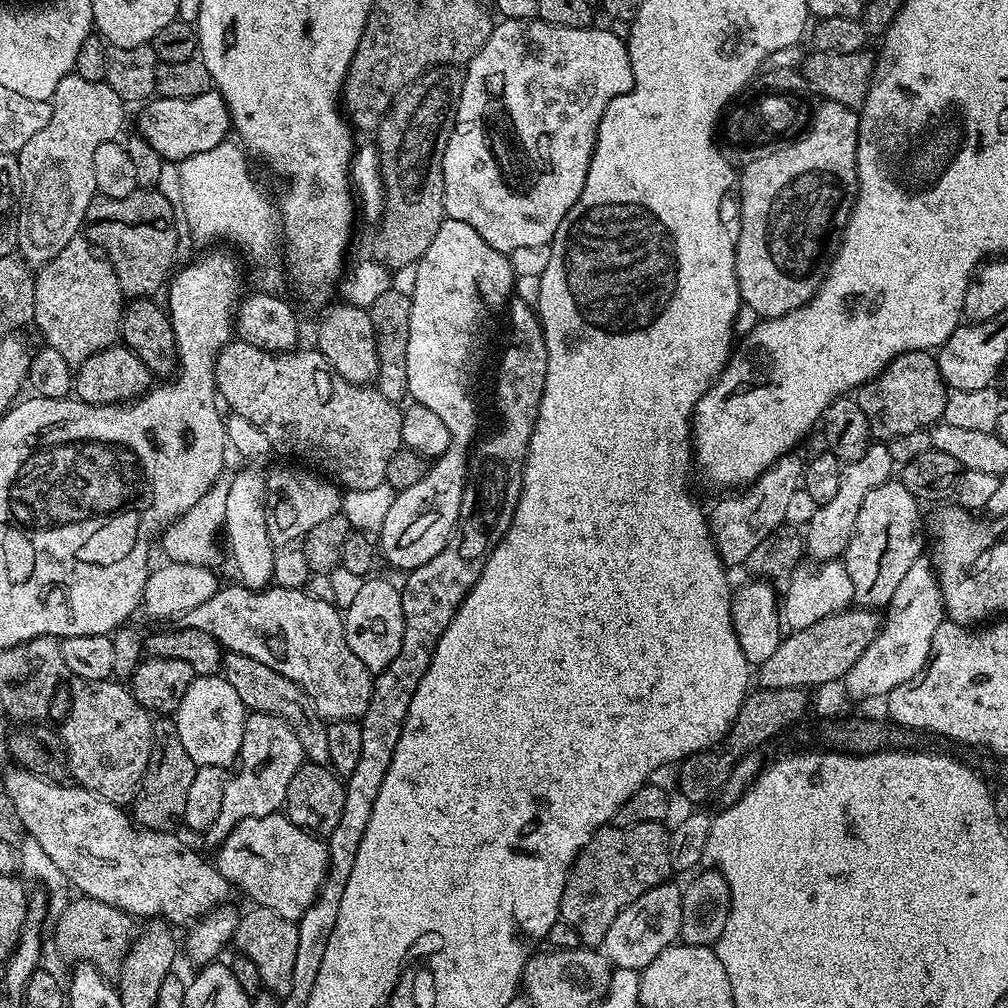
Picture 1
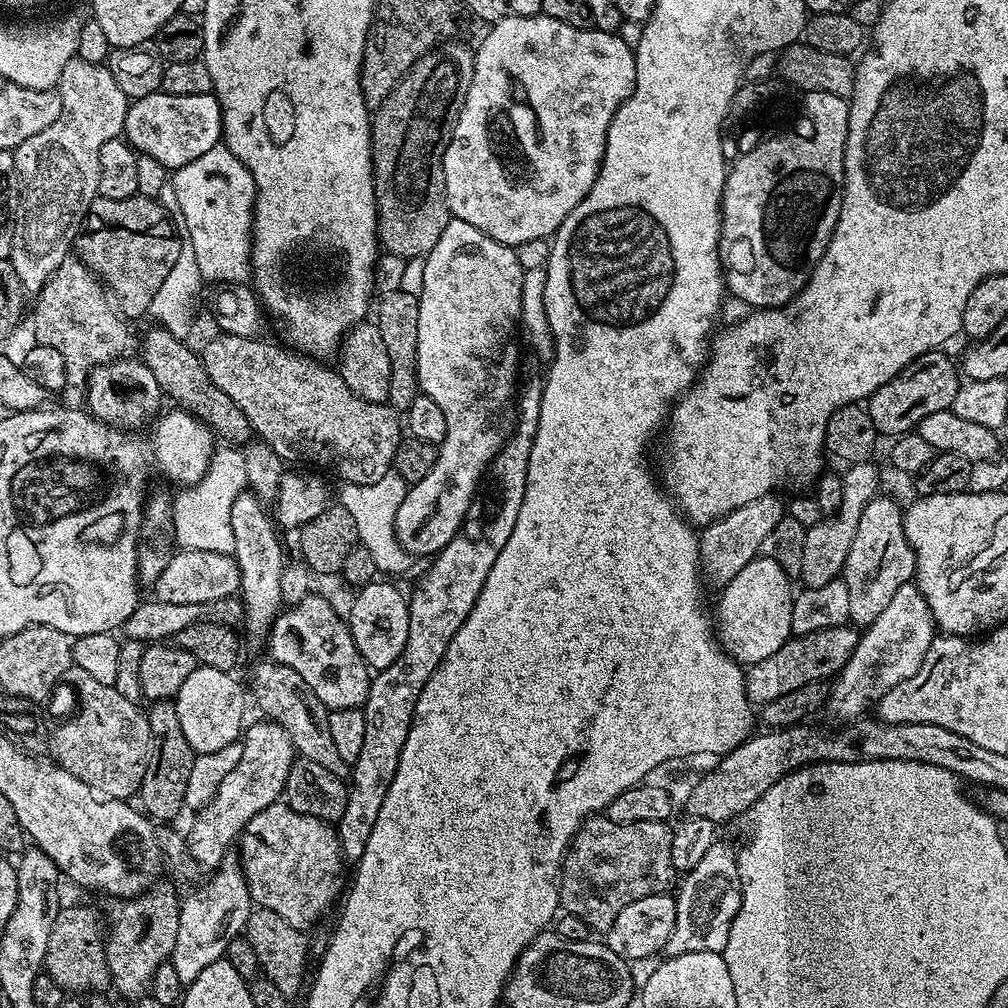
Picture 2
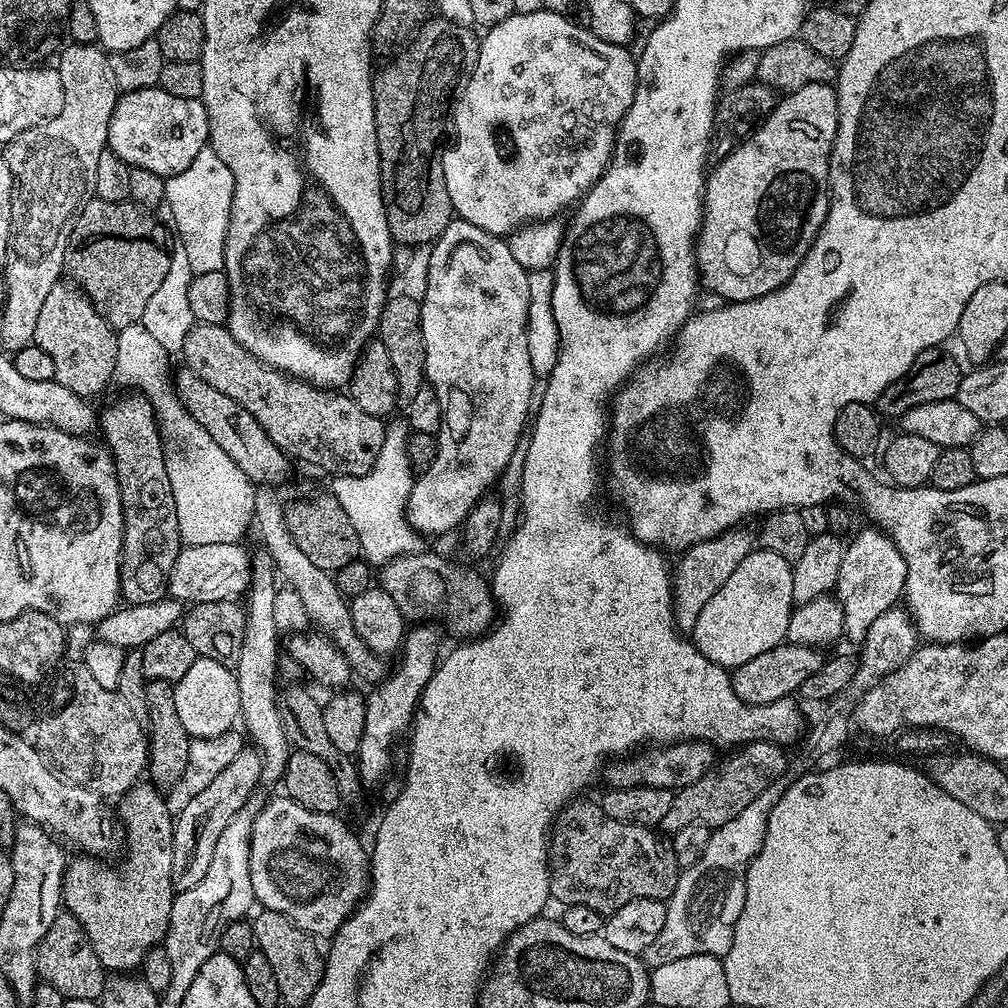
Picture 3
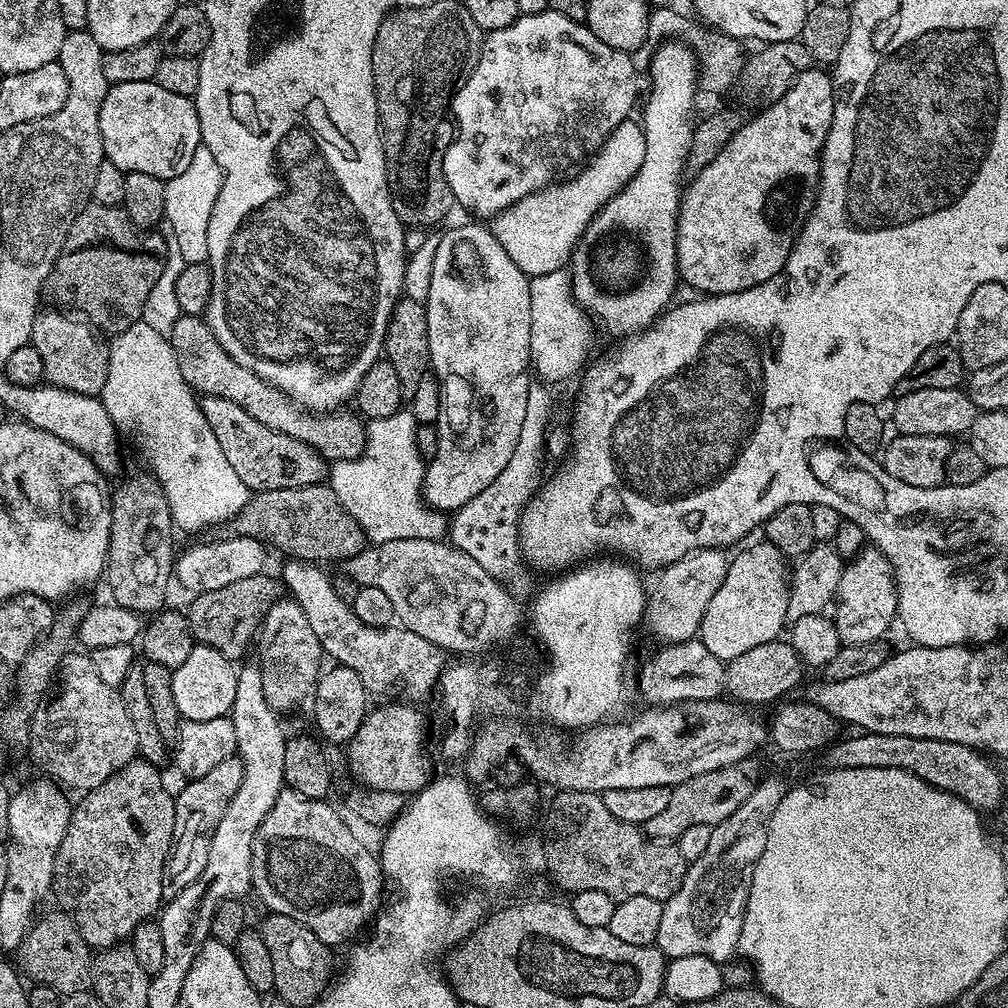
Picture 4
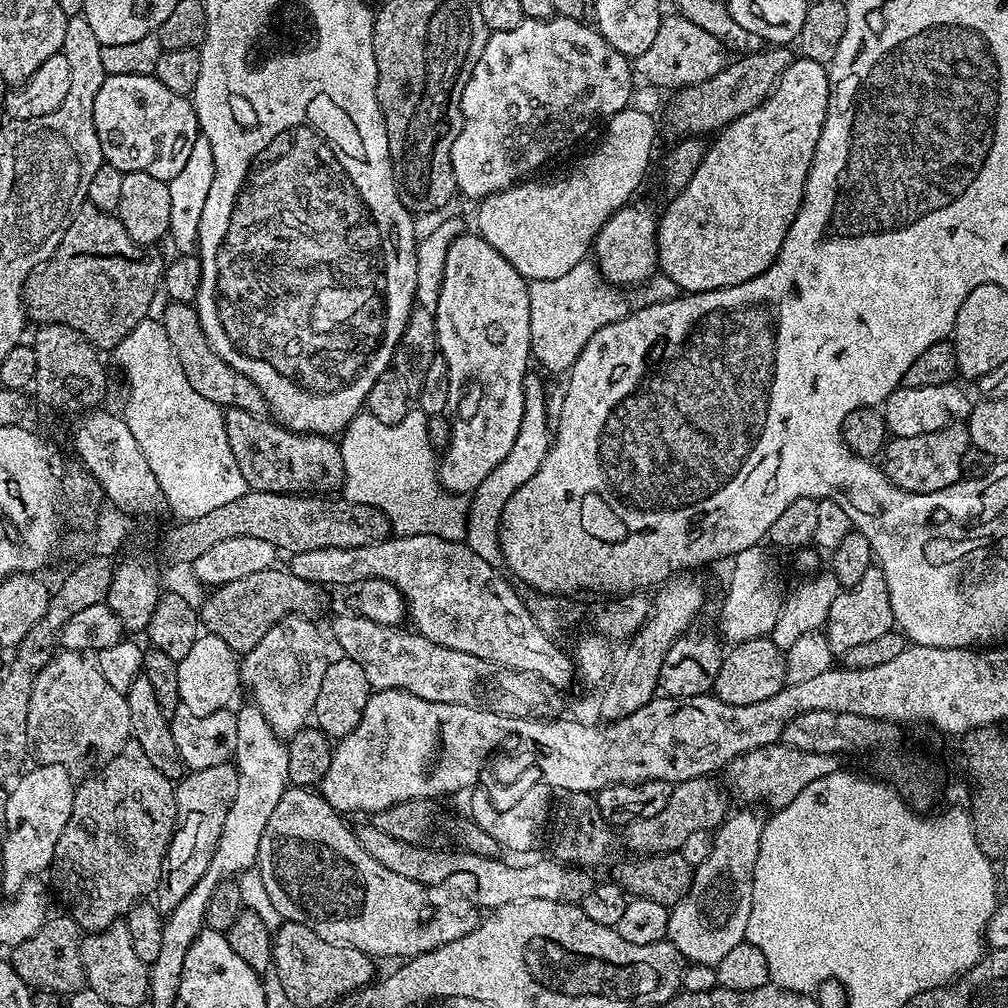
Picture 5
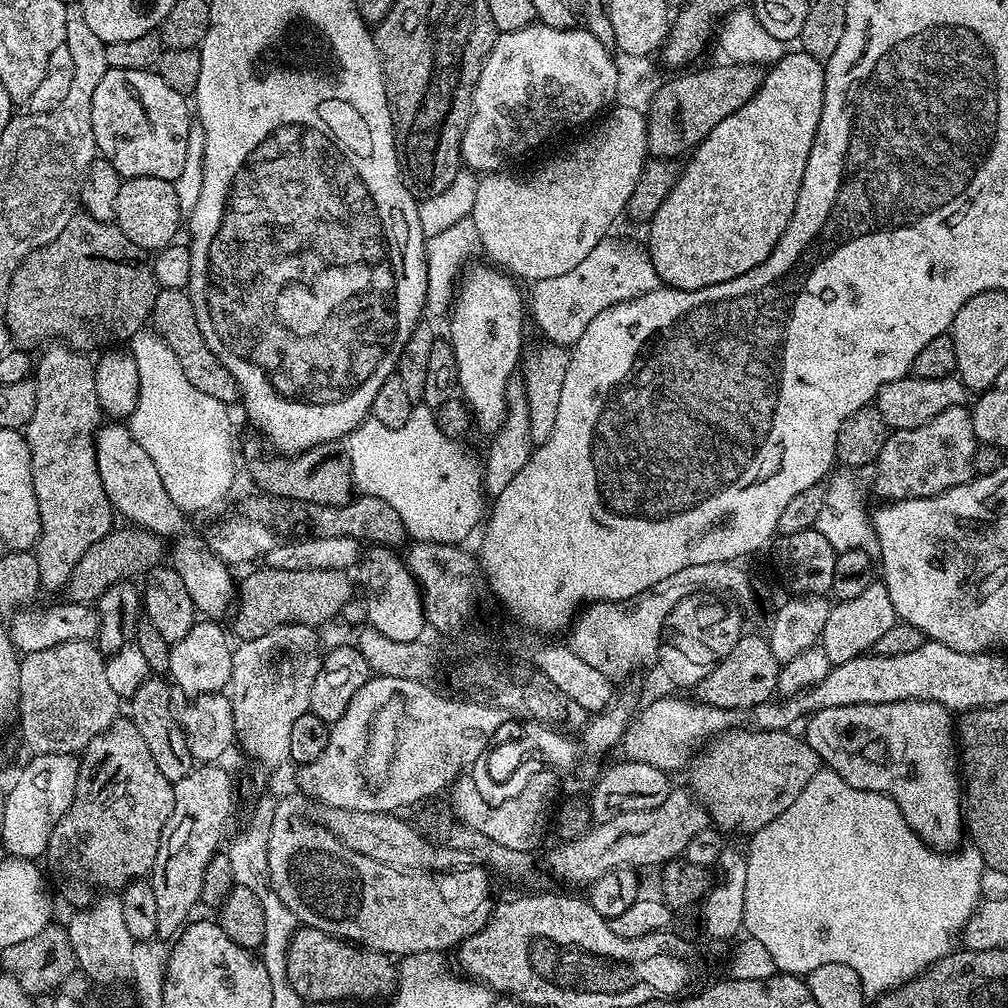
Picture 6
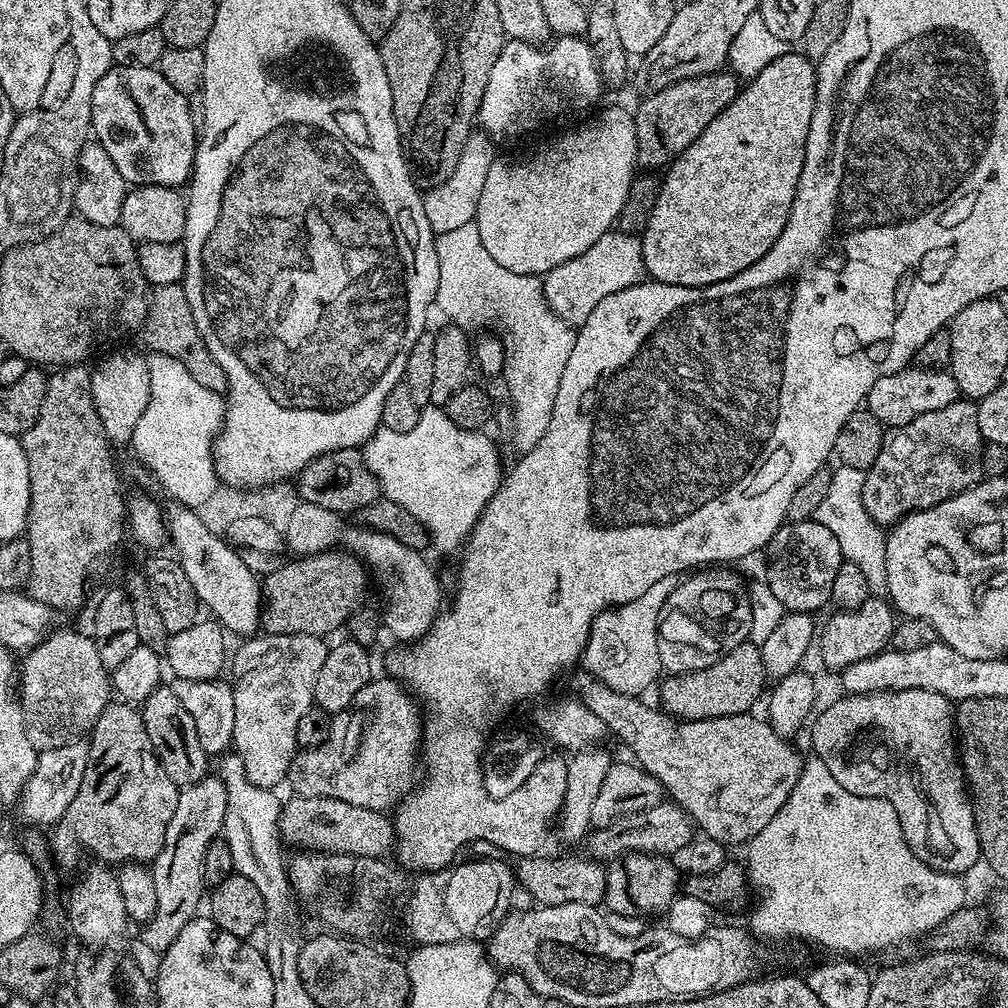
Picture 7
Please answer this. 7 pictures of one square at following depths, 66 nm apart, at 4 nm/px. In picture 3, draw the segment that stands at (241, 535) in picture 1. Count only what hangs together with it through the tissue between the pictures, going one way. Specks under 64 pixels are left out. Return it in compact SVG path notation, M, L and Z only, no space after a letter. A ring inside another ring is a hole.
M265 550L253 551L252 582L246 593L246 630L242 638L242 650L238 654L238 662L234 666L240 710L242 713L243 731L251 741L260 758L264 762L263 779L279 781L284 775L284 767L288 761L290 745L284 733L280 709L278 707L278 687L276 688L276 659L282 656L282 644L276 641L278 629L274 622L274 598L278 591L278 573L272 555Z

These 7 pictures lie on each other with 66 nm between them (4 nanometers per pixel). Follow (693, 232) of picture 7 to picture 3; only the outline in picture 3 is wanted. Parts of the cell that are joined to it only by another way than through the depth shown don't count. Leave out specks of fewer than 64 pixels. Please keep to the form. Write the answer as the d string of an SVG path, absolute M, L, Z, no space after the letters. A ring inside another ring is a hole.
M831 83L807 84L797 90L789 92L779 101L779 104L768 116L763 117L762 123L747 138L740 140L728 156L721 159L707 173L704 185L704 219L700 221L700 230L694 241L696 245L696 267L699 279L703 287L718 295L724 302L735 302L738 300L753 300L762 298L774 290L778 290L792 277L794 270L806 258L806 254L816 241L820 228L824 225L824 219L828 213L828 202L830 199L830 181L828 179L828 161L832 158L832 143L838 134L838 98L836 89Z

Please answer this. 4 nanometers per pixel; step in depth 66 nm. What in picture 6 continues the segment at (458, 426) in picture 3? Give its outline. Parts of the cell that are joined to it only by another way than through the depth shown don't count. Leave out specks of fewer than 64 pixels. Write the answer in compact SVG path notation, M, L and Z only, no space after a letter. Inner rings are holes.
M472 262L463 269L454 293L454 303L450 309L452 321L448 324L447 339L454 350L456 359L456 382L459 395L471 413L475 427L487 434L495 434L504 424L507 416L506 384L510 377L518 372L524 348L524 314L526 318L526 298L520 294L515 279L507 271L491 263Z

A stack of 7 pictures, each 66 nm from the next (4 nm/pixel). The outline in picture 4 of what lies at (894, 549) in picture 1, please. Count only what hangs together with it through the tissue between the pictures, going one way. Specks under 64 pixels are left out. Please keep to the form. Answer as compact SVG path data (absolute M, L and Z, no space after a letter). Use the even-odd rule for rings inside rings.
M865 546L844 565L844 573L838 582L834 597L834 619L841 645L875 644L880 635L897 619L896 576L892 572L886 554Z

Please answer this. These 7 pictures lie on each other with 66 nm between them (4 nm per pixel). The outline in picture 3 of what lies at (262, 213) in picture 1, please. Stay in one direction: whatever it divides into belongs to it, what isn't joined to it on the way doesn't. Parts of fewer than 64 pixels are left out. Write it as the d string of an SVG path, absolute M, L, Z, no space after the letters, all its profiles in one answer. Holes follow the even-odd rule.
M205 146L198 158L194 158L194 162L182 170L182 174L174 174L165 179L163 203L172 215L171 223L178 241L186 246L193 275L223 269L224 239L228 233L233 202L234 174L211 146Z

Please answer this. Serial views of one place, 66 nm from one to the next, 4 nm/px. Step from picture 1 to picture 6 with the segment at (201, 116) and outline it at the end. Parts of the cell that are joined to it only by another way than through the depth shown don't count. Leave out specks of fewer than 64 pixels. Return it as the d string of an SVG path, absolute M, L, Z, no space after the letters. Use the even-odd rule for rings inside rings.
M109 68L106 74L102 74L102 82L98 82L98 87L94 89L94 102L90 106L97 153L108 160L110 166L114 166L121 178L151 177L176 181L178 174L182 174L182 165L186 163L186 146L194 123L189 101L187 104L184 100L187 100L185 93L170 90L155 70Z

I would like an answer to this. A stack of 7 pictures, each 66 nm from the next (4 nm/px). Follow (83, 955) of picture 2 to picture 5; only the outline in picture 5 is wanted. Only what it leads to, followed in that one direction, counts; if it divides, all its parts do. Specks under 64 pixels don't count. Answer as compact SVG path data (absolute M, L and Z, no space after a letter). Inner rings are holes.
M67 914L53 915L33 937L11 949L10 961L22 982L32 990L71 994L85 987L80 941L82 930Z

